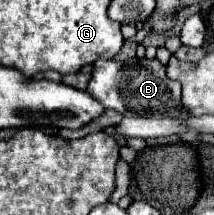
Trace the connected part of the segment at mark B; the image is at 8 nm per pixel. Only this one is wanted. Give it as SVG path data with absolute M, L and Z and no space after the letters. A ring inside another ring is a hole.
M97 59L93 65L93 77L85 91L93 99L103 103L103 107L115 109L123 117L137 117L149 113L177 117L181 111L181 83L171 81L165 75L165 67L157 59Z

